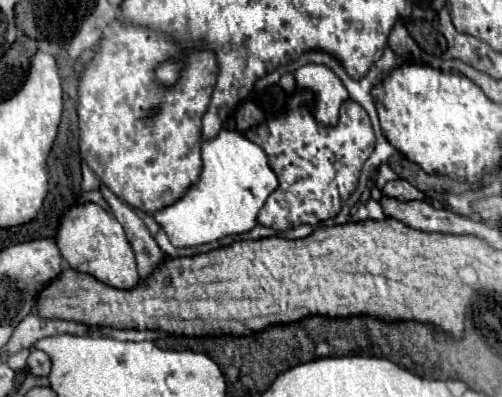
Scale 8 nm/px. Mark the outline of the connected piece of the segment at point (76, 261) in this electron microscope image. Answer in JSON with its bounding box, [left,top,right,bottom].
[56,202,140,288]

